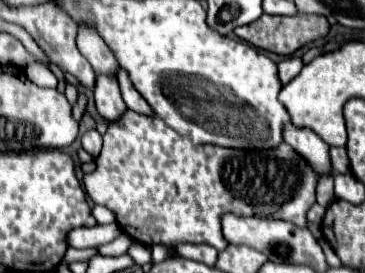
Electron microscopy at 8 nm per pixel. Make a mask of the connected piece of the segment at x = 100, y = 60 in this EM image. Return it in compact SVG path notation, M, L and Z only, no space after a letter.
M80 23L78 25L78 35L76 35L76 45L84 53L84 57L90 61L96 73L114 73L118 69L118 61L112 55L110 47L104 43L104 39L98 35L98 31L90 23Z

